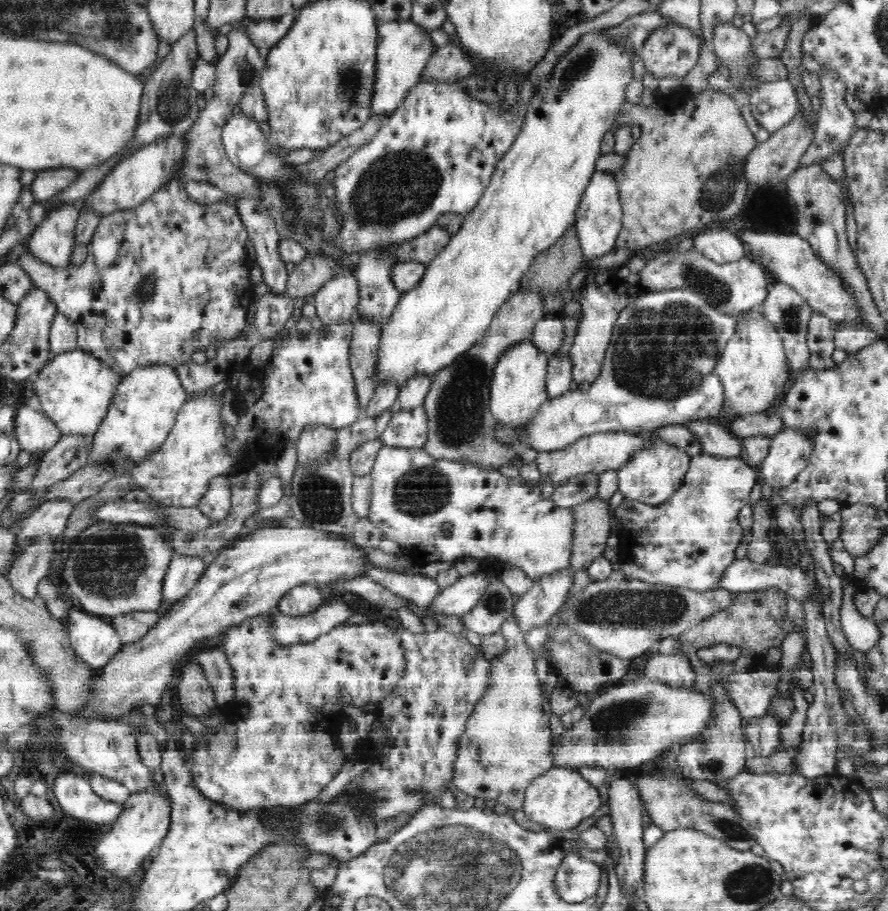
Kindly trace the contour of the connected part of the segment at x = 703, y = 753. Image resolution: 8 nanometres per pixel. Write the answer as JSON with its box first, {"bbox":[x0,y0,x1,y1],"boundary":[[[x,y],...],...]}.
{"bbox":[678,674,746,782],"boundary":[[[703,674],[694,677],[691,688],[696,692],[708,693],[708,696],[718,704],[718,714],[715,715],[715,723],[696,744],[686,744],[678,752],[678,766],[682,769],[682,776],[686,779],[696,779],[704,782],[727,782],[728,779],[734,779],[739,772],[746,771],[746,736],[743,733],[743,718],[736,705],[732,703],[726,687],[720,683],[720,675]]]}

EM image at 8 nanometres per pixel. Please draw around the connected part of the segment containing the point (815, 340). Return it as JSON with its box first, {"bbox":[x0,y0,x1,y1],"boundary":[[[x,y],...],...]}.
{"bbox":[807,311,836,357],"boundary":[[[814,311],[808,321],[807,345],[811,354],[830,357],[836,348],[834,324],[827,316]]]}

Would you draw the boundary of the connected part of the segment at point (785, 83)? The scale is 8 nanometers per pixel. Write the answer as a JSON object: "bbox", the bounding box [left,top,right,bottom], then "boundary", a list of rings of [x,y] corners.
{"bbox":[750,79,800,133],"boundary":[[[789,79],[762,82],[750,96],[752,117],[769,133],[789,124],[800,106]]]}

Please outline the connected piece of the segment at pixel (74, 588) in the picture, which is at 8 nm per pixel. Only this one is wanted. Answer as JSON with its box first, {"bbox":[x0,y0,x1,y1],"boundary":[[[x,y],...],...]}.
{"bbox":[61,542,175,619],"boundary":[[[84,542],[84,544],[72,544],[69,550],[67,559],[65,561],[65,565],[62,568],[61,577],[64,582],[68,585],[68,590],[70,590],[70,595],[73,598],[76,598],[78,602],[80,602],[80,606],[82,606],[82,610],[84,612],[96,615],[98,617],[103,617],[105,619],[109,619],[111,617],[115,617],[118,615],[125,615],[126,613],[131,613],[134,611],[157,611],[161,612],[162,609],[165,608],[163,603],[163,576],[166,574],[168,565],[171,563],[171,560],[174,558],[175,554],[172,550],[170,544],[166,544],[166,542],[140,542],[140,546],[134,546],[134,542],[110,542],[110,544],[92,544],[92,542]]]}

